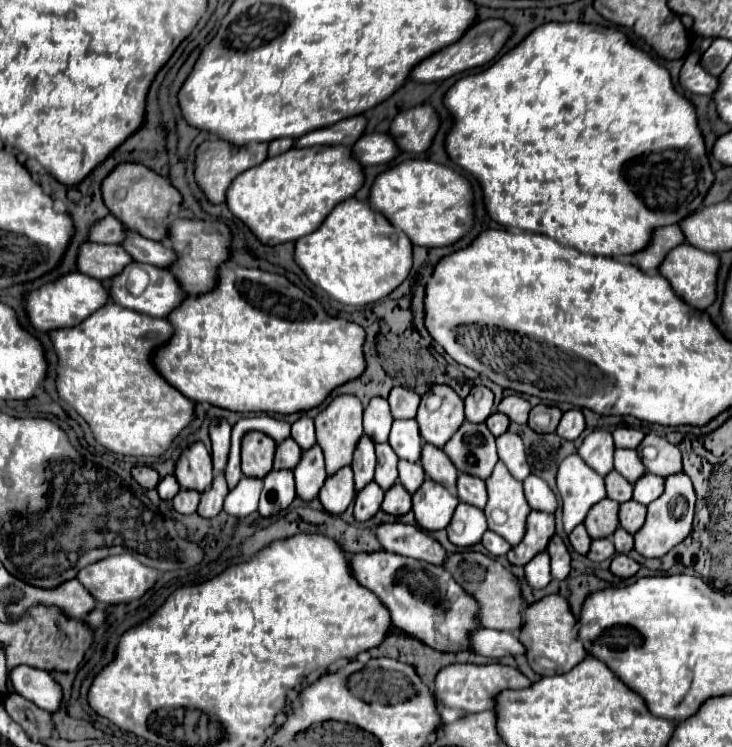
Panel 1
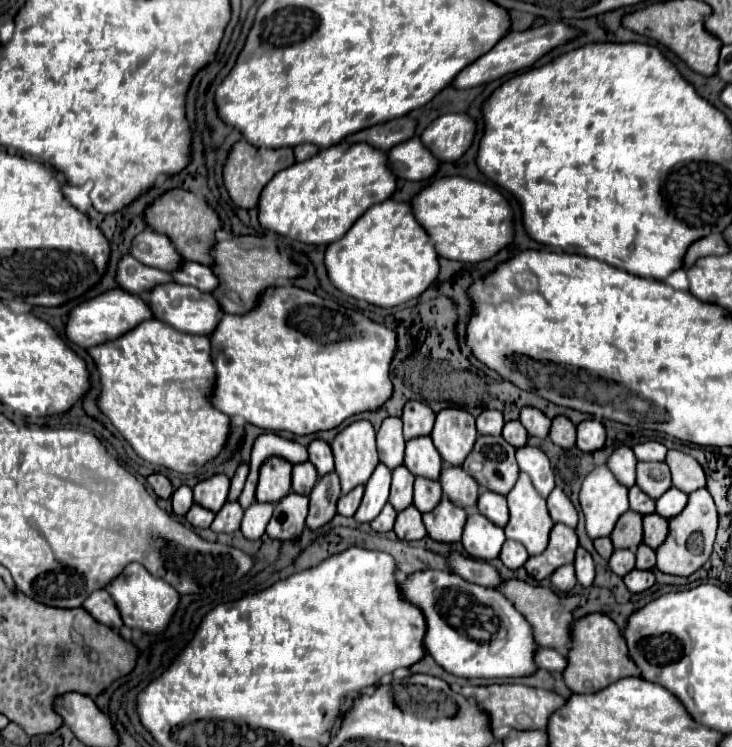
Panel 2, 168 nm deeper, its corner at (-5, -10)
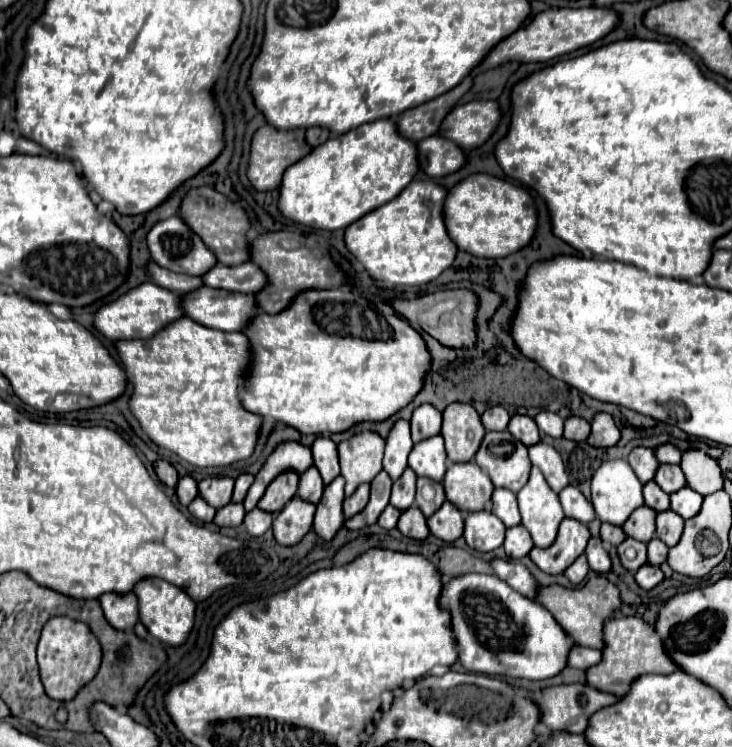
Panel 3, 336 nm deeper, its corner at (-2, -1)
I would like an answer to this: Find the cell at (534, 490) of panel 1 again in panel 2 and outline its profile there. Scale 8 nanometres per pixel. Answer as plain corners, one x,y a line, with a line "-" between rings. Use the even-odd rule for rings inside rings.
556,488
548,496
548,510
550,510
550,516
554,522
562,522
570,528
578,526
578,512
576,512
572,500
560,488

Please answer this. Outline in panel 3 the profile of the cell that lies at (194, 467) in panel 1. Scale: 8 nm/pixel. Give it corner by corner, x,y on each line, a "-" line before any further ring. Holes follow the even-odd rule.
207,477
199,481
199,495
211,505
211,507
223,507
231,501
233,493
233,479
231,477

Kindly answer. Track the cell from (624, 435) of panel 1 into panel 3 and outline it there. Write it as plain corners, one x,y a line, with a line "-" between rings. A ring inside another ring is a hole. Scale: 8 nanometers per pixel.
665,443
665,445
659,445
655,449
655,457
659,459
659,463
679,463
681,461
681,451
675,445

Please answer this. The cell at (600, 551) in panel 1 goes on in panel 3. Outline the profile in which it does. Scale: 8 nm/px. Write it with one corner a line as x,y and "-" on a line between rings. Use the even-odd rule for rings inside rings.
627,537
619,547
617,547
617,555
621,565
629,571
635,573
641,565
647,563
647,543
635,541
631,537

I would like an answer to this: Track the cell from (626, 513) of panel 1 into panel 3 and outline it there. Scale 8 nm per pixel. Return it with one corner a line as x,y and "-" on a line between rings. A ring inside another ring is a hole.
673,511
657,513
657,519
655,519
655,525
657,525
655,535
657,535
657,539
667,543
667,547
673,547
679,541
681,533
683,533
683,523
685,521

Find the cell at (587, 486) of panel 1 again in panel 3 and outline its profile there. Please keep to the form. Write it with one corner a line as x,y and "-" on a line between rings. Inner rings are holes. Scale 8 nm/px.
623,459
603,463
591,479
591,503
601,523
623,525
631,511
643,505
641,483

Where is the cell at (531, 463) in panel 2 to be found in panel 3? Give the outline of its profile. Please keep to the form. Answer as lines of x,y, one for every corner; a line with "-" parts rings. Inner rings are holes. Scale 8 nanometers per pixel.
535,443
529,447
529,459
535,467
539,467
549,483
549,487
559,493
567,483
567,473
565,473
565,465
561,461
561,455
555,451
555,447
547,445
547,443

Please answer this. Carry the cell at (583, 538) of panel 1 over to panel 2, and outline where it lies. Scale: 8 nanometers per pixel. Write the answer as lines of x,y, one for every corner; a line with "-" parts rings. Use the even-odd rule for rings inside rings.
596,538
594,540
594,546
596,546
596,550
598,550
598,554
602,556
602,558
610,558
612,556
612,552
614,552
614,546
612,546
612,540
610,538

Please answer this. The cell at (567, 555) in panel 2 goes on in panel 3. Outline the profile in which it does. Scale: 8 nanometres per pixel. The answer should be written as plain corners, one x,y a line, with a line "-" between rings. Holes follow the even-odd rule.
565,517
559,525
559,535
555,543
545,549
533,547
529,551
529,557
541,571
557,575
563,573
585,551
589,537
589,529
583,523

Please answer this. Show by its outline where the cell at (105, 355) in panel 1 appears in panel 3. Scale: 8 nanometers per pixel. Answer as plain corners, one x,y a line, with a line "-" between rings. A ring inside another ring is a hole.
181,317
165,325
151,339
123,339
115,343
115,349
133,383
129,409
139,421
141,429
157,447
169,449
171,453
195,467
229,465
239,459
247,459
253,453
261,419
245,411
239,403
237,381
249,359
247,339
243,333
209,329
191,321
189,317

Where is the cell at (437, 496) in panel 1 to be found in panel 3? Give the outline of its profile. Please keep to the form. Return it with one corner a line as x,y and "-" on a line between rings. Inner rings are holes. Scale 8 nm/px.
445,501
435,515
427,517
427,525
437,539
455,541
463,535
463,513
451,501

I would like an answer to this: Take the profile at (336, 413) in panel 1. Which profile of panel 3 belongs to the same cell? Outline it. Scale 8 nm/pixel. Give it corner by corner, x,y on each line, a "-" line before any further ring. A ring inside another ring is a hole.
361,431
337,445
341,475
345,477
345,495
349,497
357,485
369,483
381,471
385,441
375,431

